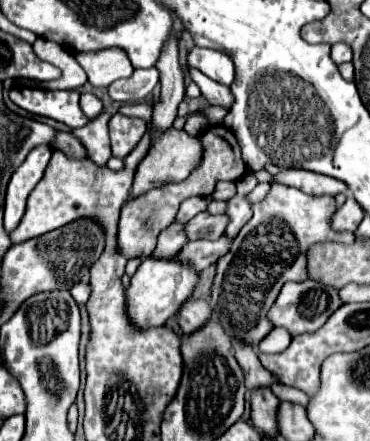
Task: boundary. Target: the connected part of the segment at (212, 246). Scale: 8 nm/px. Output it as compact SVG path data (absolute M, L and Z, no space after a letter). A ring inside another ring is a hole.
M222 234L218 240L196 240L196 242L188 242L182 250L180 250L180 258L182 260L190 260L196 270L204 270L210 264L216 264L216 260L230 252L232 248L232 238L228 238L226 234Z

